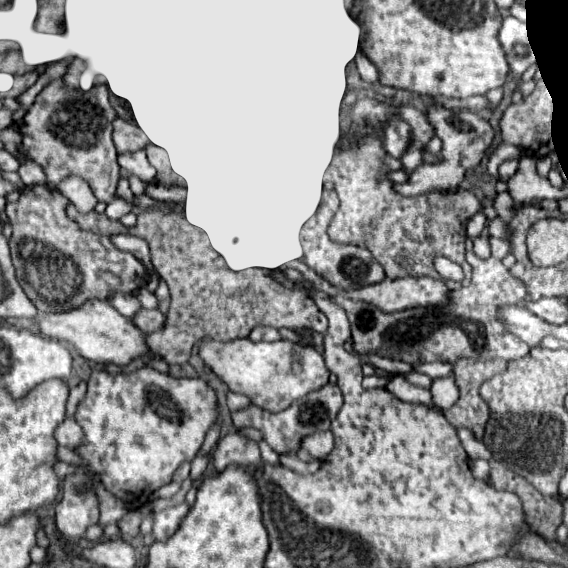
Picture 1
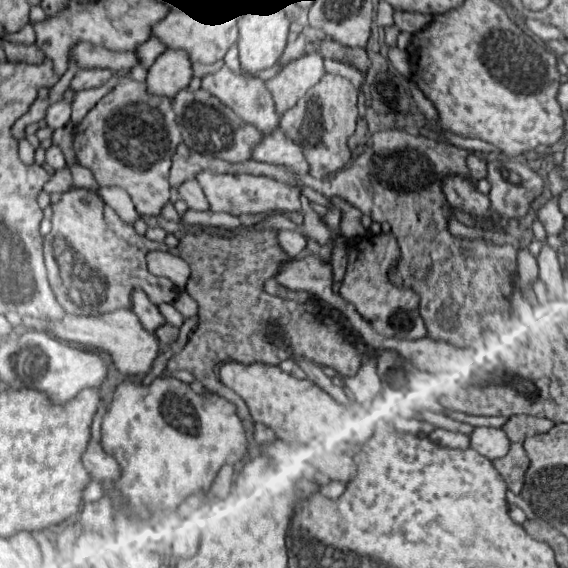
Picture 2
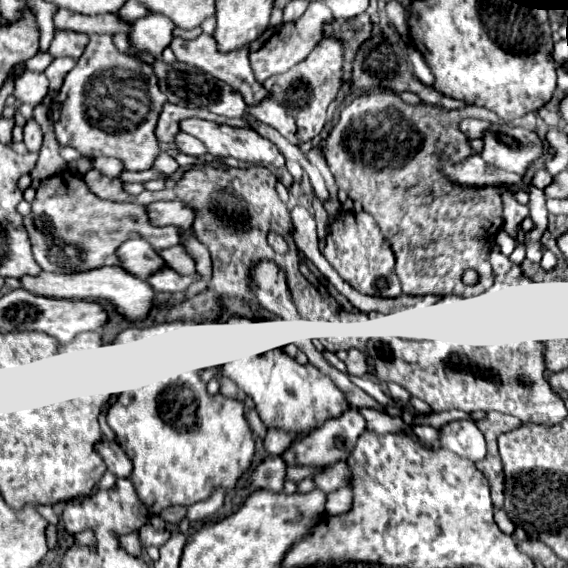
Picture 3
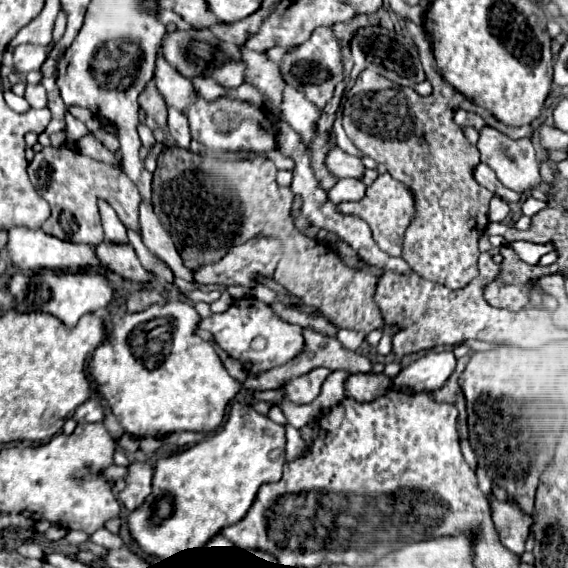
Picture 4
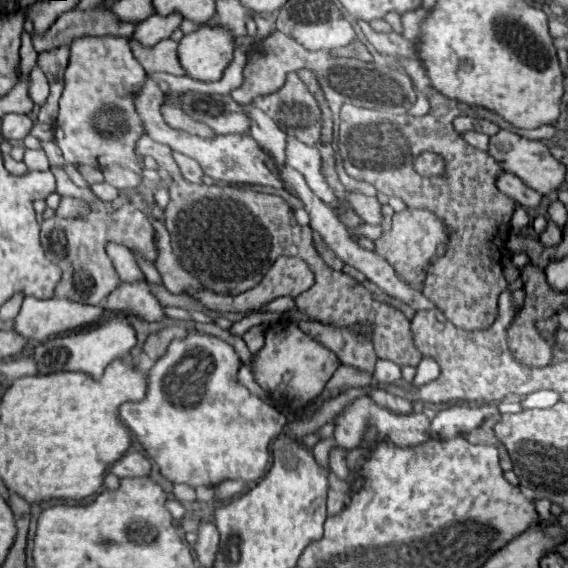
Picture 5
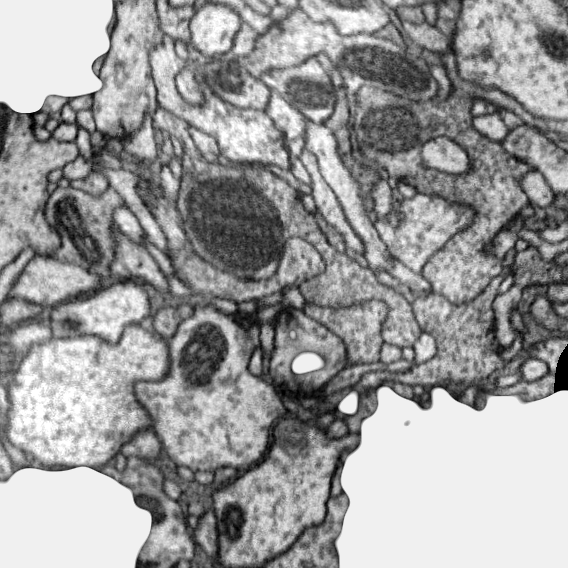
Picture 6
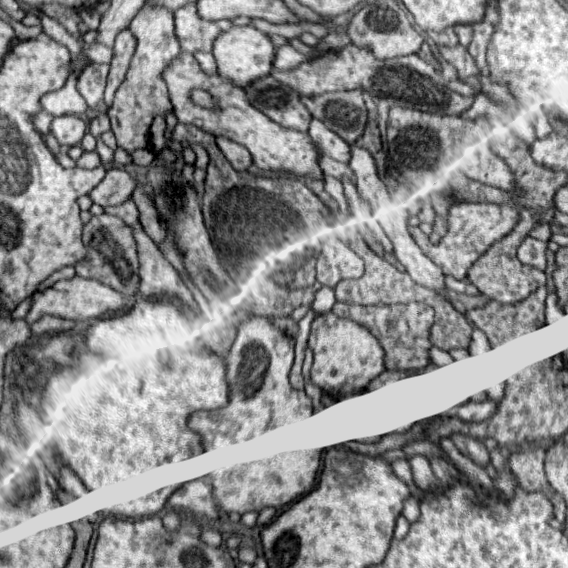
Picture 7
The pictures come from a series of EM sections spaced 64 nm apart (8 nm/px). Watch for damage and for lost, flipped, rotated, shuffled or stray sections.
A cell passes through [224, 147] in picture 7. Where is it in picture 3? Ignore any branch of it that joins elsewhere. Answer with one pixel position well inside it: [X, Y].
[189, 145]

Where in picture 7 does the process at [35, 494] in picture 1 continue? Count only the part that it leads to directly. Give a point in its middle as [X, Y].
[123, 424]

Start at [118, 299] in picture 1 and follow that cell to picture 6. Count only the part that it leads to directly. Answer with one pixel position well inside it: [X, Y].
[129, 226]

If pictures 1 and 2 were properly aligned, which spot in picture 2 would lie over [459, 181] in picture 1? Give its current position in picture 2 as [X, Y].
[502, 229]

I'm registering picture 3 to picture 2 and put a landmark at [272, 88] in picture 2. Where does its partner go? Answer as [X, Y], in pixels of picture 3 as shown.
[255, 56]

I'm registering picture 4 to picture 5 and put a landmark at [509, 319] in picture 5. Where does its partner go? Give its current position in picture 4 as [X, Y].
[481, 276]

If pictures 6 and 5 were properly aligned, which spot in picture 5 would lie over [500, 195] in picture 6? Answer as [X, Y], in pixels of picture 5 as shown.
[489, 200]

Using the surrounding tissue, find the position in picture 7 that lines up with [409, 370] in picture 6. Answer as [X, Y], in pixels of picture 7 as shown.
[476, 413]

